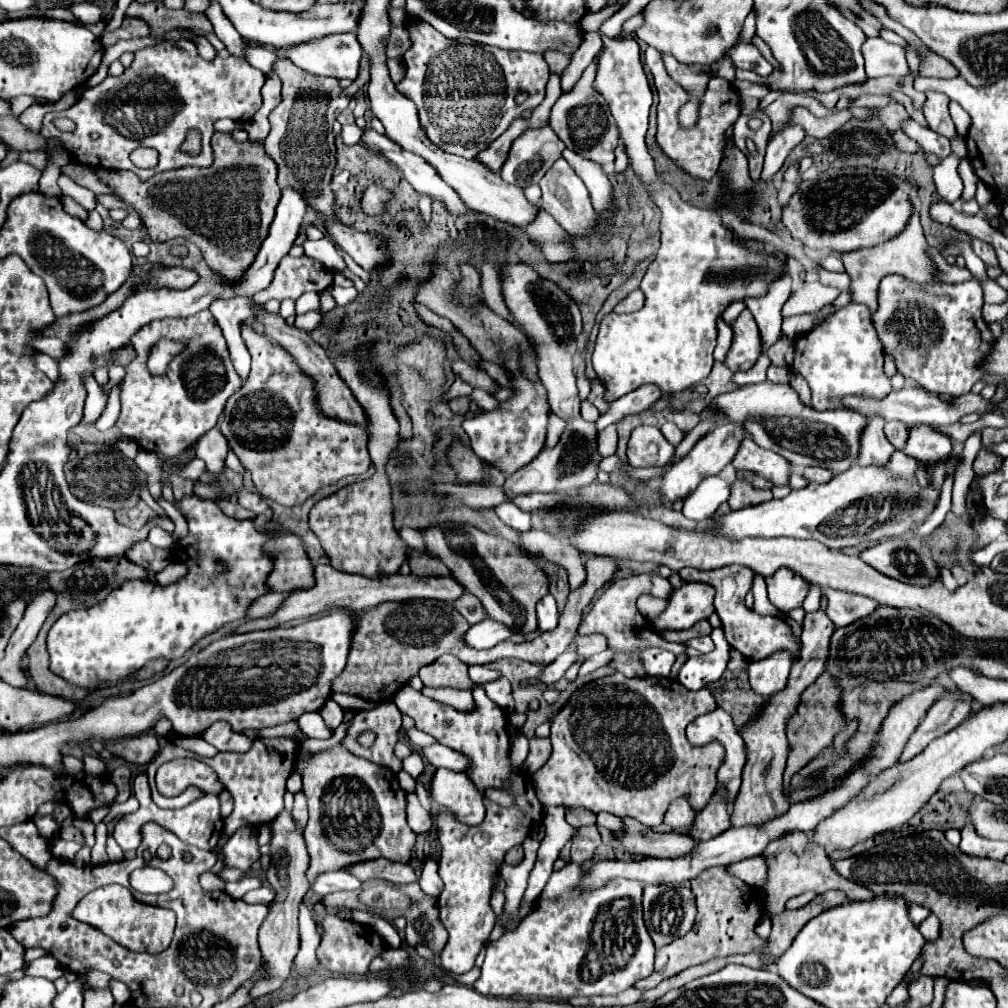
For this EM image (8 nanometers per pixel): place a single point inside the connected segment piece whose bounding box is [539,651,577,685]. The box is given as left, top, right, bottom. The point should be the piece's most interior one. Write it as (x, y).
(556, 670)

